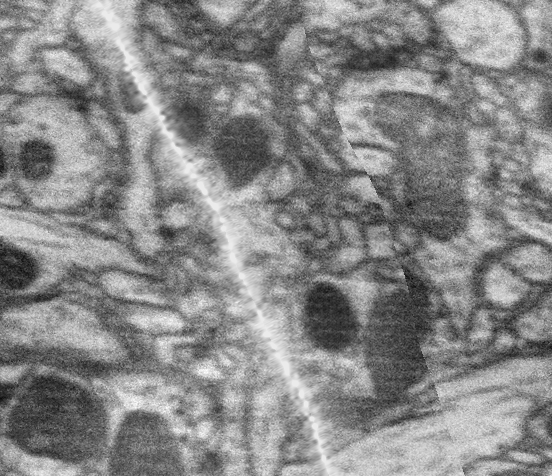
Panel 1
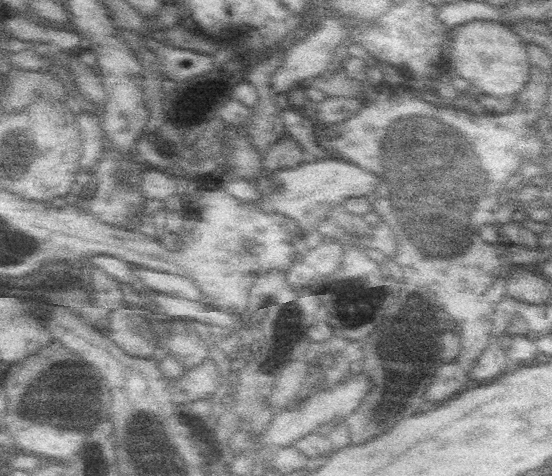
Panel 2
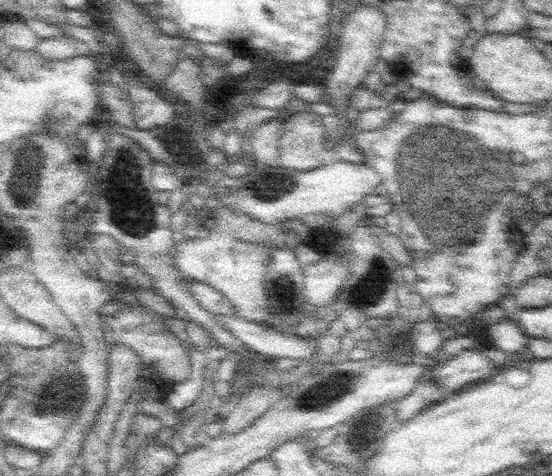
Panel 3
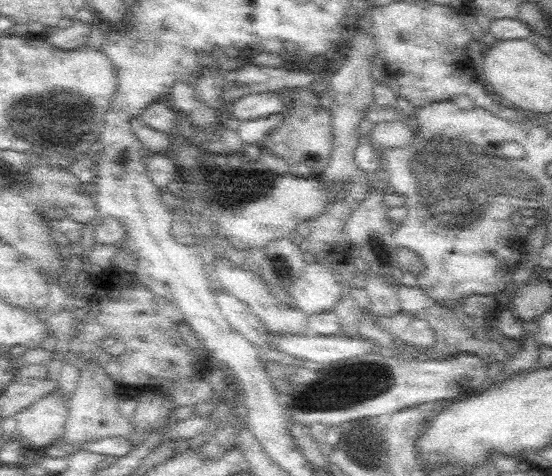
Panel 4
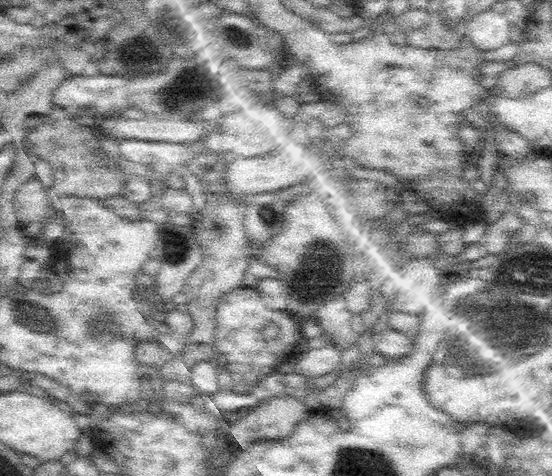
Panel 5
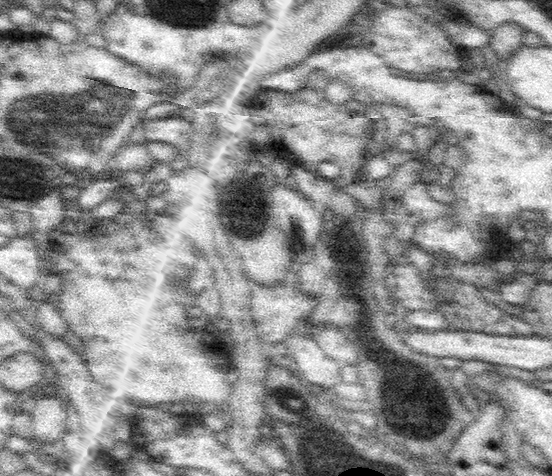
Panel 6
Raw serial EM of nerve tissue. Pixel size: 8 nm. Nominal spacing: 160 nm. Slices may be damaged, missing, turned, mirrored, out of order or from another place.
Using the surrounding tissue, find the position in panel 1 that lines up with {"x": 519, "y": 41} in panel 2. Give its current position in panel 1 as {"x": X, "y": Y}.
{"x": 522, "y": 21}

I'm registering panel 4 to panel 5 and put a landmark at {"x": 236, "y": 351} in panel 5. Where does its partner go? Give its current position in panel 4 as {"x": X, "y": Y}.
{"x": 321, "y": 122}

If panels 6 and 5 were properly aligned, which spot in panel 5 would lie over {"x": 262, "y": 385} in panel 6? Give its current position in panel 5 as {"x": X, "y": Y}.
{"x": 283, "y": 65}

